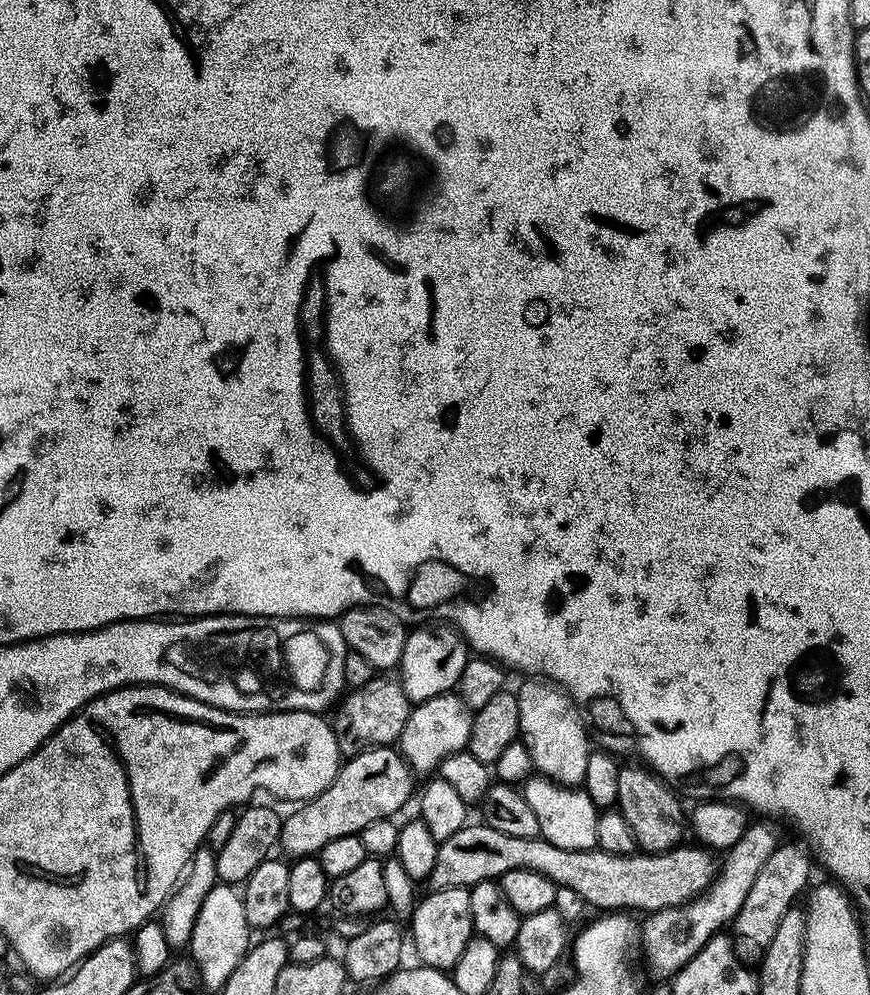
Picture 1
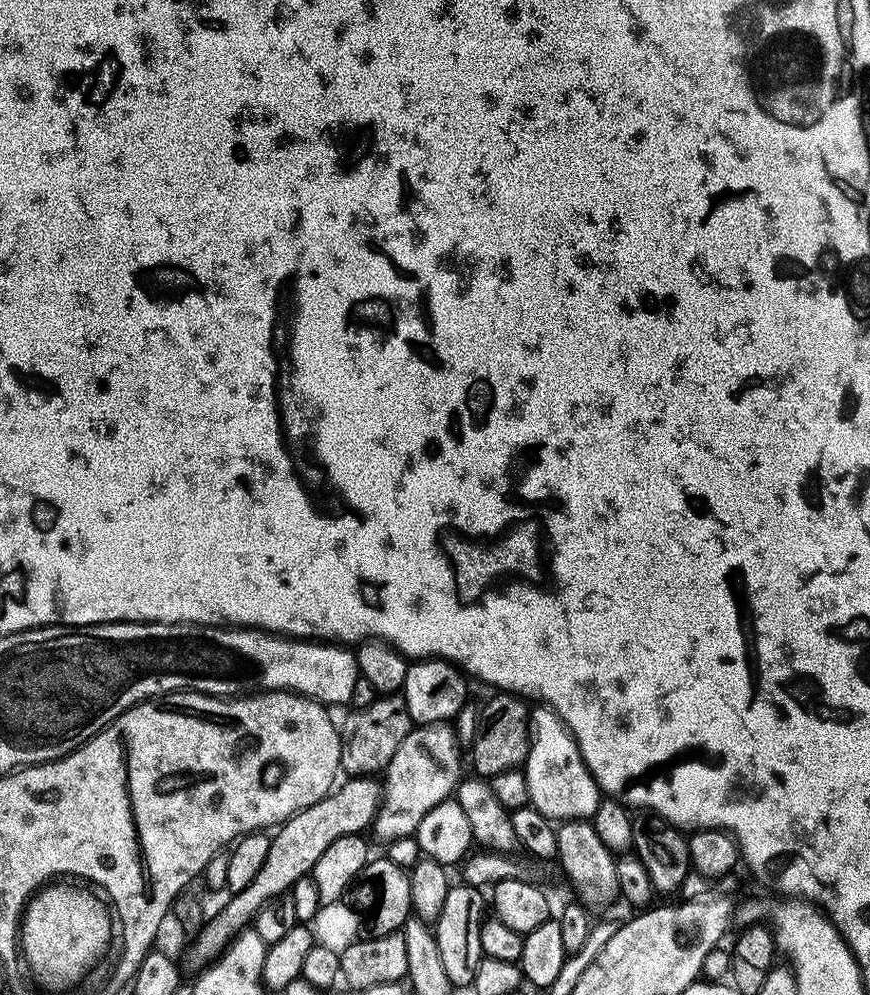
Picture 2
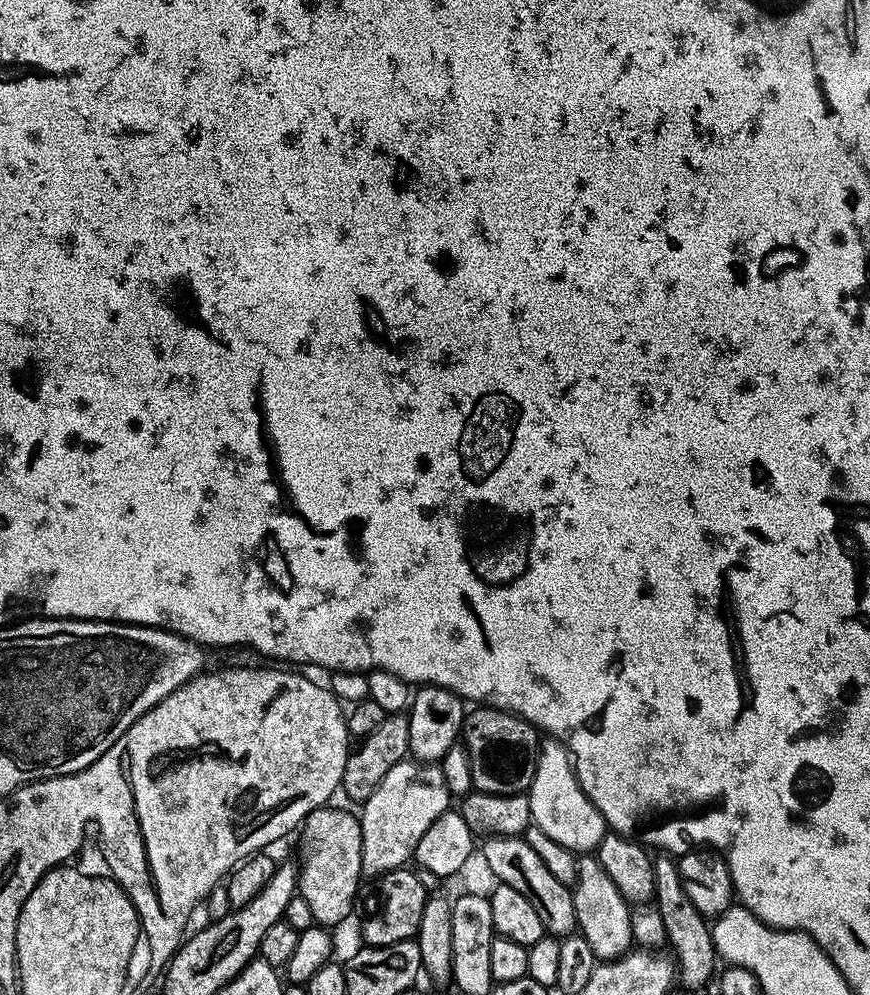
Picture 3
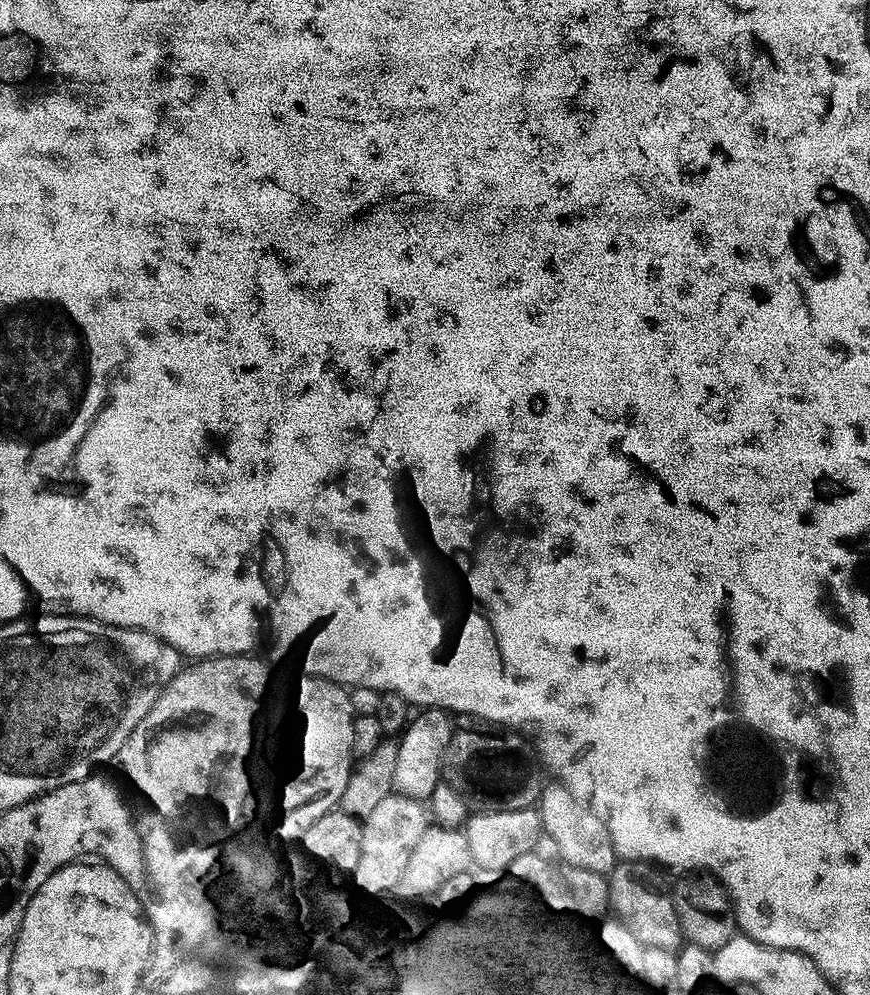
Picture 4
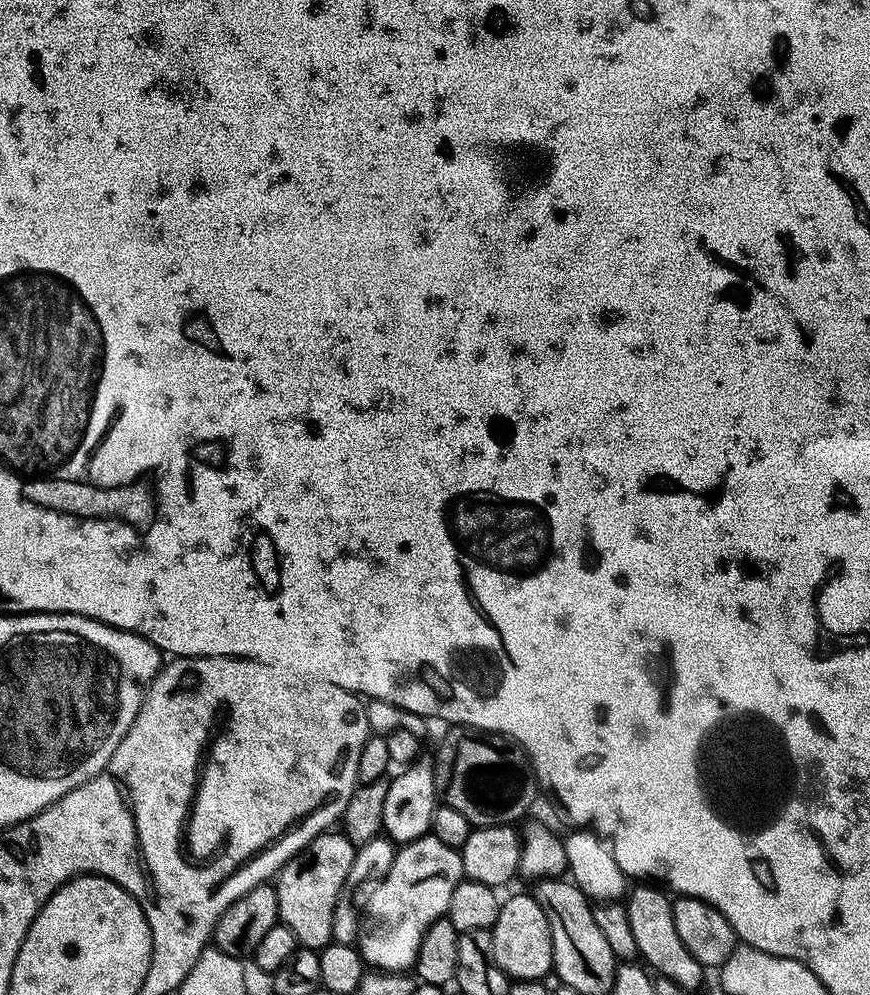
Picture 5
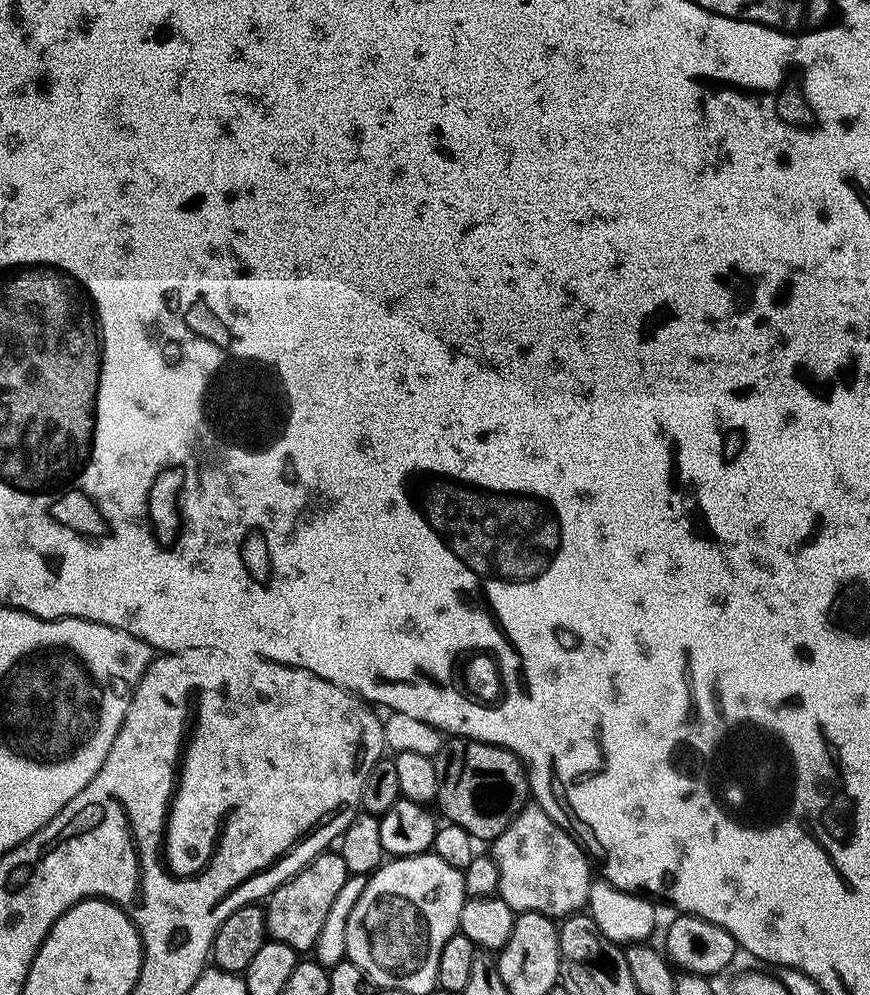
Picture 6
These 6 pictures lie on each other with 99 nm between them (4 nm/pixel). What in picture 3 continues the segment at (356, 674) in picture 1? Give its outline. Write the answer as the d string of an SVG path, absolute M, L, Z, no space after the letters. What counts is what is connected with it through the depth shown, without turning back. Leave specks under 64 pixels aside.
M371 698L355 705L348 716L348 730L351 735L369 734L368 741L360 749L353 751L346 762L346 774L342 785L343 795L365 804L382 786L382 778L394 770L394 766L405 763L410 756L410 722L408 716L388 716L378 702Z

